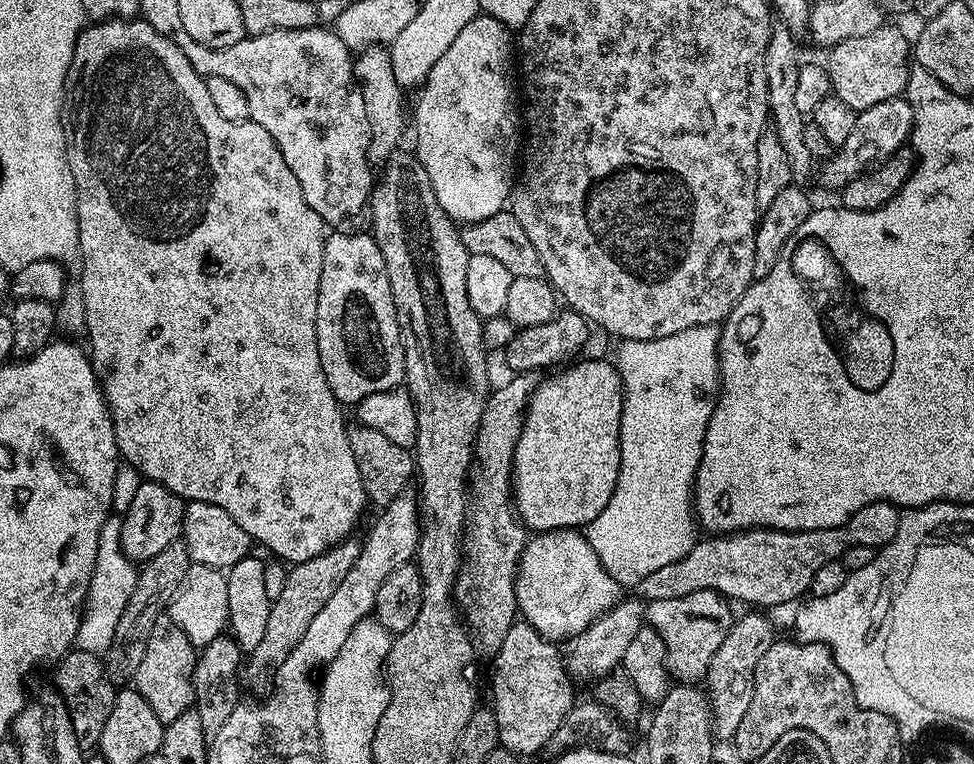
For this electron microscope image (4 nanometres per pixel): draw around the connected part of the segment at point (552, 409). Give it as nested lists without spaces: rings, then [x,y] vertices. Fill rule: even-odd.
[[[580,360],[557,371],[549,380],[541,379],[524,414],[524,425],[512,455],[512,491],[517,517],[525,529],[533,533],[554,531],[557,528],[583,529],[598,514],[614,486],[620,469],[620,419],[624,405],[624,387],[615,363],[608,360]]]

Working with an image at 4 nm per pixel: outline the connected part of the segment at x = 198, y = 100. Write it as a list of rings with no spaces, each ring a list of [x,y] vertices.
[[[143,18],[92,22],[80,33],[64,91],[63,121],[64,135],[68,138],[68,165],[76,187],[80,235],[78,287],[86,310],[87,347],[93,365],[100,370],[108,368],[108,373],[102,376],[104,401],[112,415],[121,457],[133,464],[144,480],[166,486],[185,502],[197,500],[222,506],[253,542],[269,548],[272,556],[285,565],[310,562],[310,558],[318,558],[318,554],[349,539],[369,498],[350,448],[349,425],[344,424],[340,413],[342,405],[334,398],[326,374],[322,374],[318,354],[316,319],[326,222],[310,210],[310,202],[306,202],[302,186],[294,178],[294,170],[286,166],[286,158],[282,158],[274,138],[251,118],[242,122],[222,118],[210,98],[207,79],[197,74],[186,54],[170,38],[158,34]]]

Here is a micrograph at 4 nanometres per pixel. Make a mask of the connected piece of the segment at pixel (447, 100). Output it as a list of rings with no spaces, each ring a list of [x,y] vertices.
[[[477,14],[473,20],[466,22],[466,26],[462,26],[462,31],[458,33],[458,38],[454,38],[450,50],[446,50],[446,54],[442,54],[442,58],[438,58],[438,62],[434,62],[427,80],[423,81],[421,88],[424,89],[421,90],[420,101],[416,104],[416,148],[414,148],[414,155],[422,162],[422,166],[426,166],[426,174],[430,174],[430,182],[434,194],[438,198],[438,206],[442,206],[445,214],[457,225],[463,226],[474,222],[482,222],[482,218],[490,218],[490,214],[505,211],[506,205],[509,203],[514,183],[514,169],[518,164],[517,156],[522,148],[522,116],[518,111],[517,97],[516,100],[512,97],[512,72],[514,76],[513,33],[502,22],[498,22],[492,16]]]

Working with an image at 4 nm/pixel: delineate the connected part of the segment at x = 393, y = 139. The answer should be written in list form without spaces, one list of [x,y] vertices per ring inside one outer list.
[[[373,46],[367,50],[361,51],[354,60],[354,71],[356,73],[356,79],[360,86],[360,93],[362,94],[362,102],[366,102],[366,122],[370,122],[370,138],[371,142],[368,144],[368,162],[373,166],[382,166],[389,160],[391,156],[397,151],[396,146],[399,144],[400,139],[404,136],[404,92],[402,89],[402,81],[398,78],[394,78],[394,66],[392,65],[392,54],[387,47]]]

